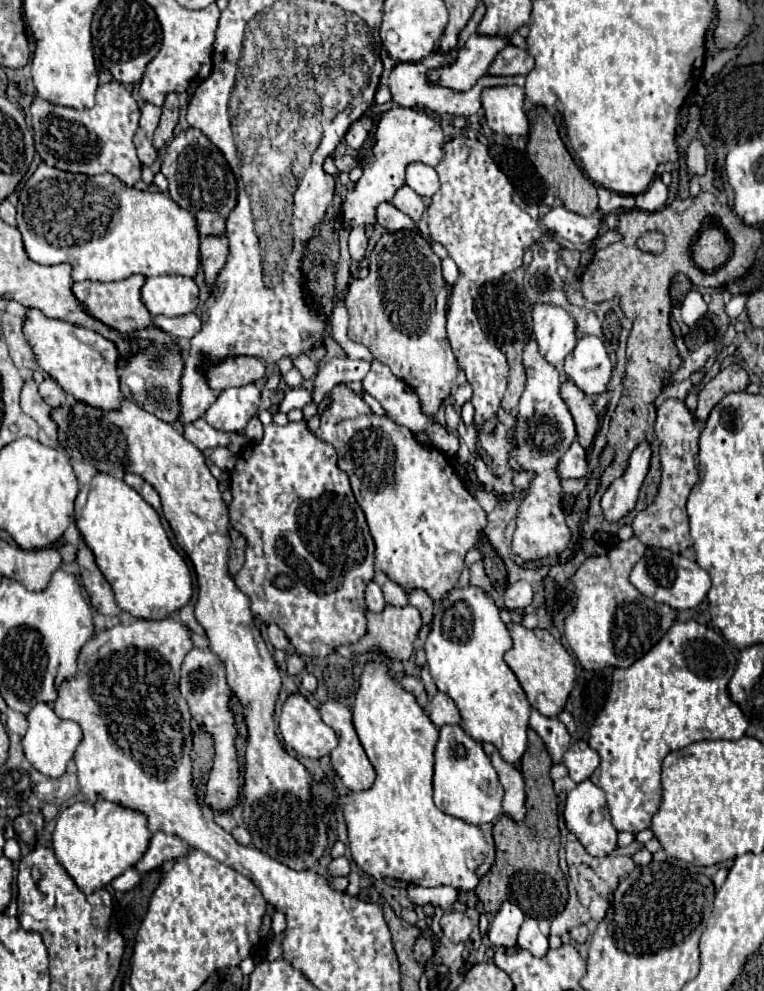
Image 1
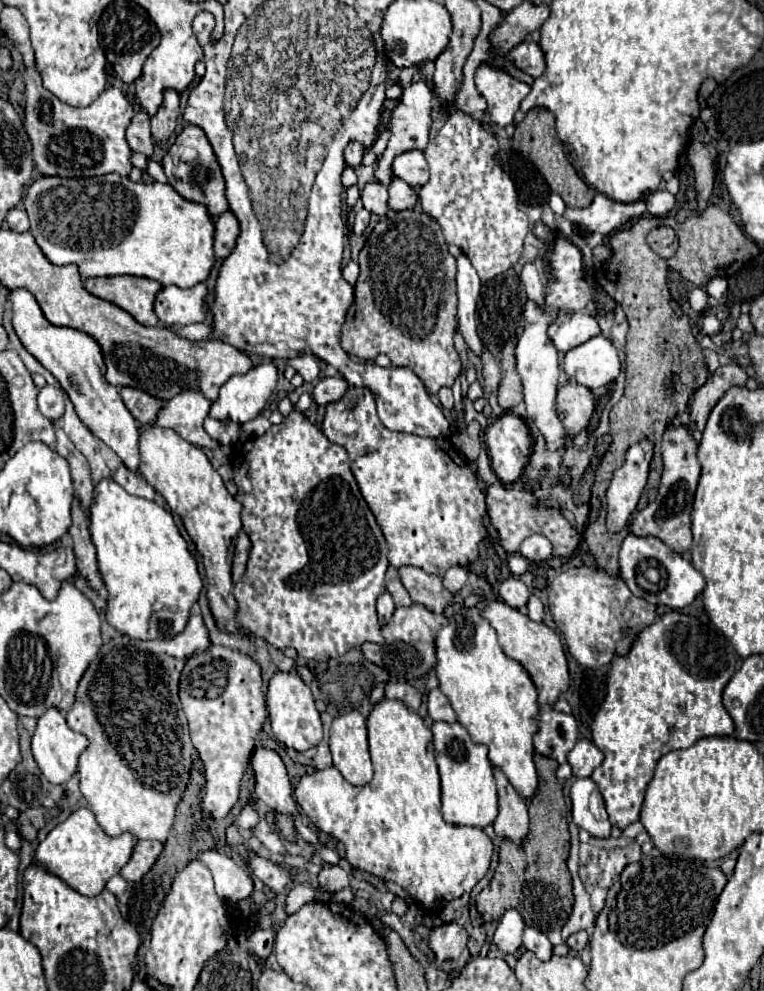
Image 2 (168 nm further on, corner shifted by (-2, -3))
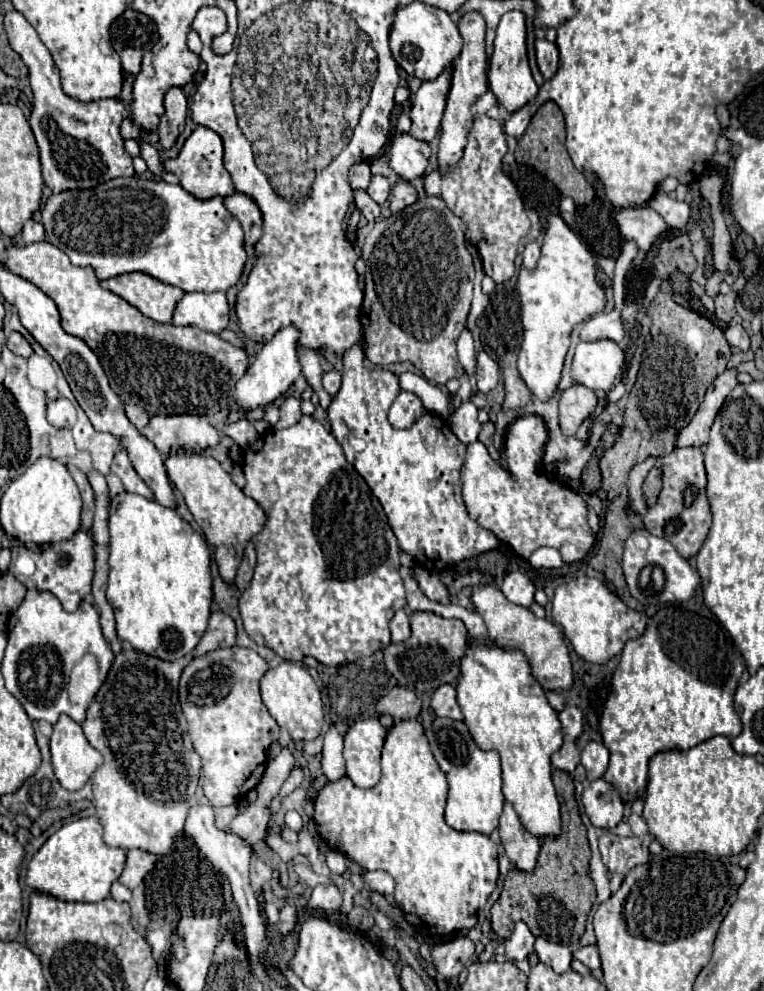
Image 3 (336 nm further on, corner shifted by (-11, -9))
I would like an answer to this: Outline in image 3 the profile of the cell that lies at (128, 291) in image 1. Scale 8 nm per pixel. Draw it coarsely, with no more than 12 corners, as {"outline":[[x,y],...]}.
{"outline":[[144,272],[102,280],[144,316],[170,322],[180,288]]}

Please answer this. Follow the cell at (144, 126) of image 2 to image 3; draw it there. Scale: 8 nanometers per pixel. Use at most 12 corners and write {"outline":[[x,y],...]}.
{"outline":[[130,118],[120,124],[122,138],[146,140],[146,132]]}

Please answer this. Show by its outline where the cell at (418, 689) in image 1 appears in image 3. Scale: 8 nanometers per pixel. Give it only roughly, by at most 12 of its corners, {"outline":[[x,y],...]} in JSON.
{"outline":[[396,686],[378,700],[376,716],[416,718],[422,702],[412,690]]}

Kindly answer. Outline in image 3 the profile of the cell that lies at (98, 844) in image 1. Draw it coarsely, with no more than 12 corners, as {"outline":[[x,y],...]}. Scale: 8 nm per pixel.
{"outline":[[98,818],[74,820],[32,856],[26,884],[66,902],[100,902],[126,850]]}

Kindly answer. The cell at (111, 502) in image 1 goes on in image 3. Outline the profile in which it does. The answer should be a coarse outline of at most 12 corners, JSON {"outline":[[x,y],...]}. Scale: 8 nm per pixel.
{"outline":[[112,498],[118,636],[172,662],[208,628],[210,552],[174,508]]}

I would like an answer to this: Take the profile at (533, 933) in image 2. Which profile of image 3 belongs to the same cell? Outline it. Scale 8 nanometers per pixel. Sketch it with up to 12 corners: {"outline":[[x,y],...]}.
{"outline":[[536,938],[540,962],[556,974],[570,970],[568,946]]}

